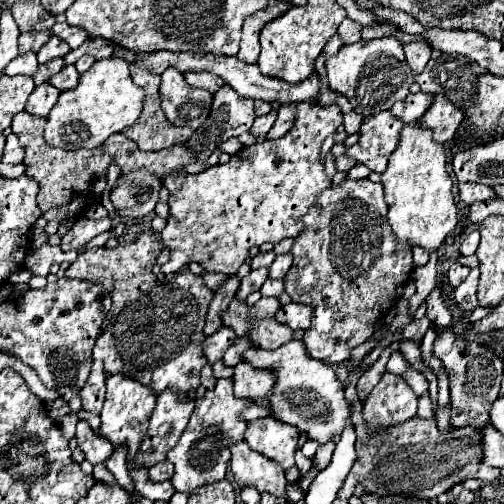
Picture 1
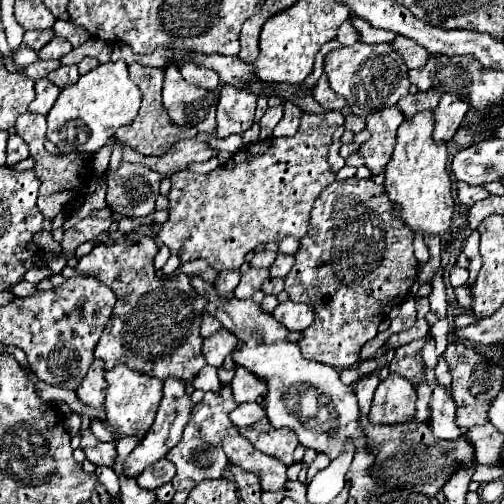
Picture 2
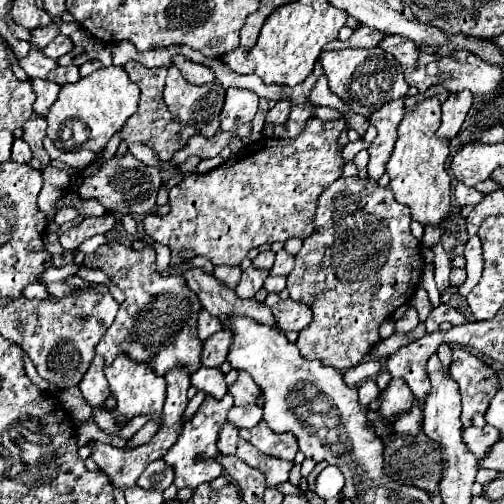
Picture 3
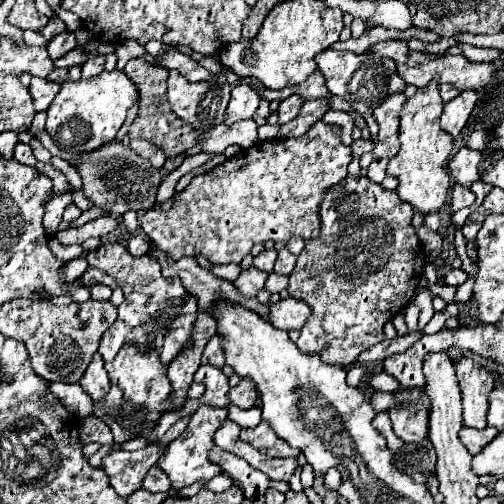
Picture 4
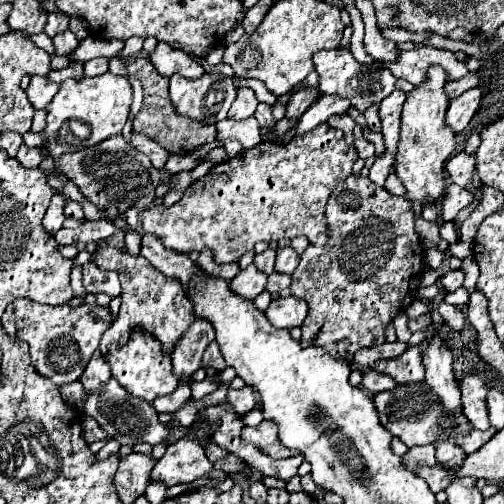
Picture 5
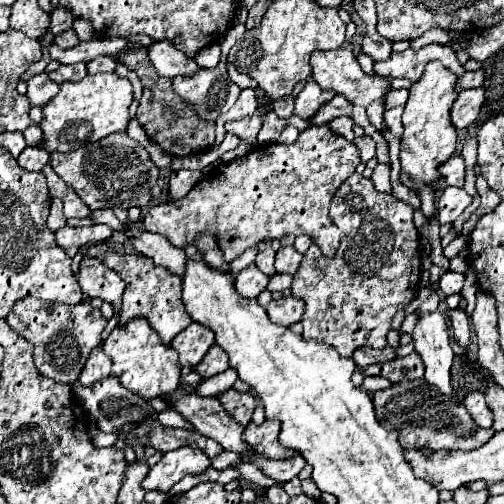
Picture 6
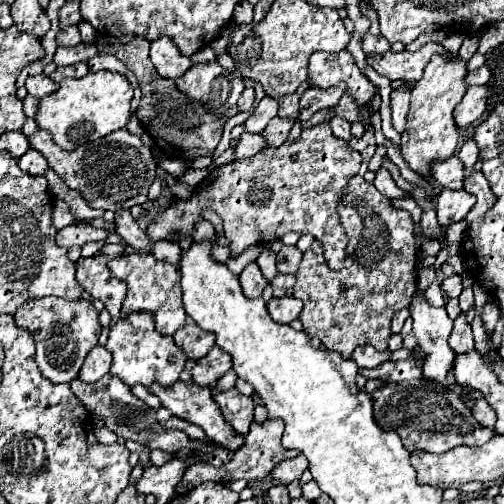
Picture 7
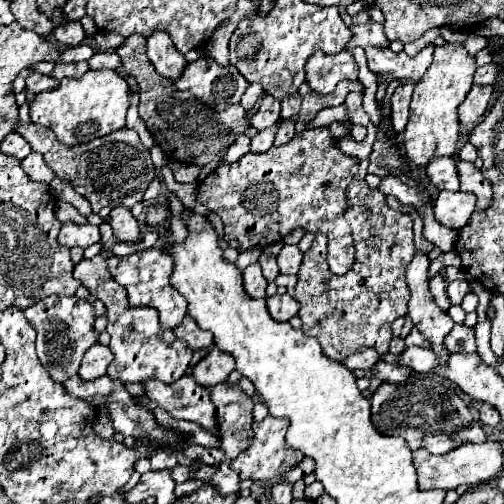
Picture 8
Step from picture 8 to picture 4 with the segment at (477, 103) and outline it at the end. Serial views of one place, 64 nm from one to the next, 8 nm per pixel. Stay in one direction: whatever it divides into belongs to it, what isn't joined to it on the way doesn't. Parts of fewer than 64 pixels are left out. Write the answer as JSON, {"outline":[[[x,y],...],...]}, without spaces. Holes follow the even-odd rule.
{"outline":[[[464,90],[456,98],[446,102],[442,112],[442,130],[448,132],[450,136],[456,136],[464,128],[476,100],[478,100],[478,94],[474,90]]]}

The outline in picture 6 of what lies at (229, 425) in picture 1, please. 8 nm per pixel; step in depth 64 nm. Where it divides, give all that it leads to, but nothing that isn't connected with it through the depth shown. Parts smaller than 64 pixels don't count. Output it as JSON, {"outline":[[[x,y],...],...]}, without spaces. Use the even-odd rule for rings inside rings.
{"outline":[[[184,446],[178,450],[170,450],[162,456],[162,460],[150,468],[144,478],[144,490],[162,490],[168,492],[176,482],[180,482],[186,474],[202,474],[210,468],[210,458],[192,446]]]}

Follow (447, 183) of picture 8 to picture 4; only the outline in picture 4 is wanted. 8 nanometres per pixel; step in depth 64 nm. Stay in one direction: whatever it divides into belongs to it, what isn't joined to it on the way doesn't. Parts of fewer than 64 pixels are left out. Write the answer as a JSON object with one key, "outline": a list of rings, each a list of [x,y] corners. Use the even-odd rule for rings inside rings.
{"outline":[[[460,148],[458,154],[448,162],[448,172],[450,176],[462,184],[462,186],[472,186],[474,182],[482,180],[484,170],[488,170],[496,160],[500,160],[502,150],[492,150],[488,156],[480,150],[470,150],[470,148]]]}

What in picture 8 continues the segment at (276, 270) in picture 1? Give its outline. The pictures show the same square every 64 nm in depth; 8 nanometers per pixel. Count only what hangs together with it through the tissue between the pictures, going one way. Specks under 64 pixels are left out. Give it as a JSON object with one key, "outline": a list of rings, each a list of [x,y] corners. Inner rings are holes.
{"outline":[[[284,244],[284,248],[278,254],[278,266],[280,266],[280,274],[296,274],[302,262],[302,252],[298,246],[288,246]]]}

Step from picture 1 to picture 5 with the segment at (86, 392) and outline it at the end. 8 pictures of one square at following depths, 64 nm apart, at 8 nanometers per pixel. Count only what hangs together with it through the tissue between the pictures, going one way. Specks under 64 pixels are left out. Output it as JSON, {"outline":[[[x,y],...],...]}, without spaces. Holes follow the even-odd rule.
{"outline":[[[96,350],[94,356],[92,356],[92,360],[88,362],[84,374],[80,376],[80,382],[82,382],[82,386],[84,386],[86,392],[100,392],[100,388],[104,388],[104,384],[108,384],[108,380],[110,380],[108,362]]]}

